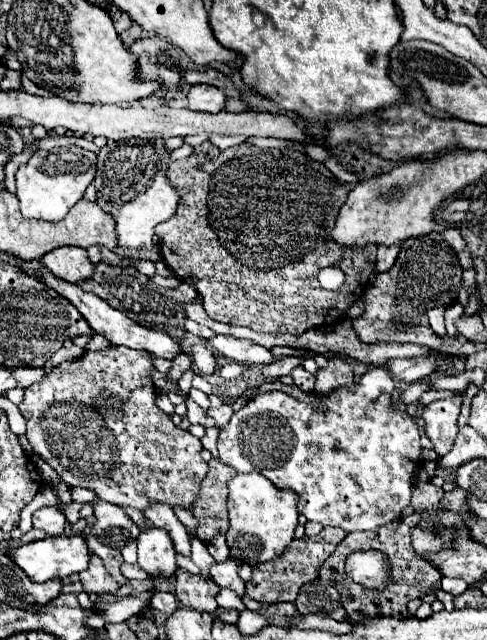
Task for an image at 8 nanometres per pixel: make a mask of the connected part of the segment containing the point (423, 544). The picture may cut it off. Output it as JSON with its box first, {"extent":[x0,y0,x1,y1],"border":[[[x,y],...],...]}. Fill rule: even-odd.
{"extent":[411,528,455,556],"border":[[[413,528],[413,532],[411,532],[411,544],[413,544],[417,556],[423,556],[425,552],[443,550],[445,546],[449,546],[449,542],[453,538],[455,538],[455,534],[451,530],[445,530],[441,536],[435,536],[431,532],[423,532],[421,528]]]}

